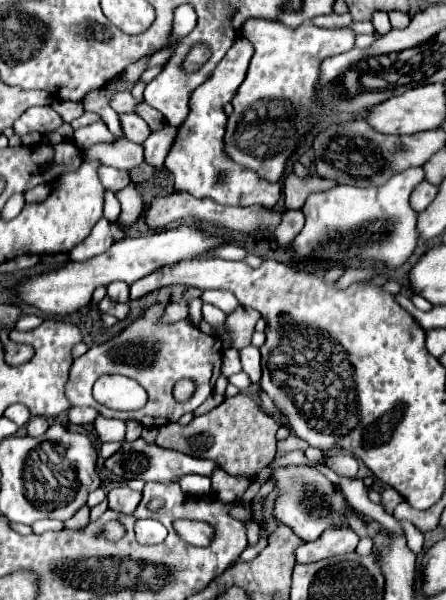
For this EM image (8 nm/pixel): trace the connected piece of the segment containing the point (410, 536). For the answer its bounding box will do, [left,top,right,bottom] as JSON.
[400,521,424,553]

